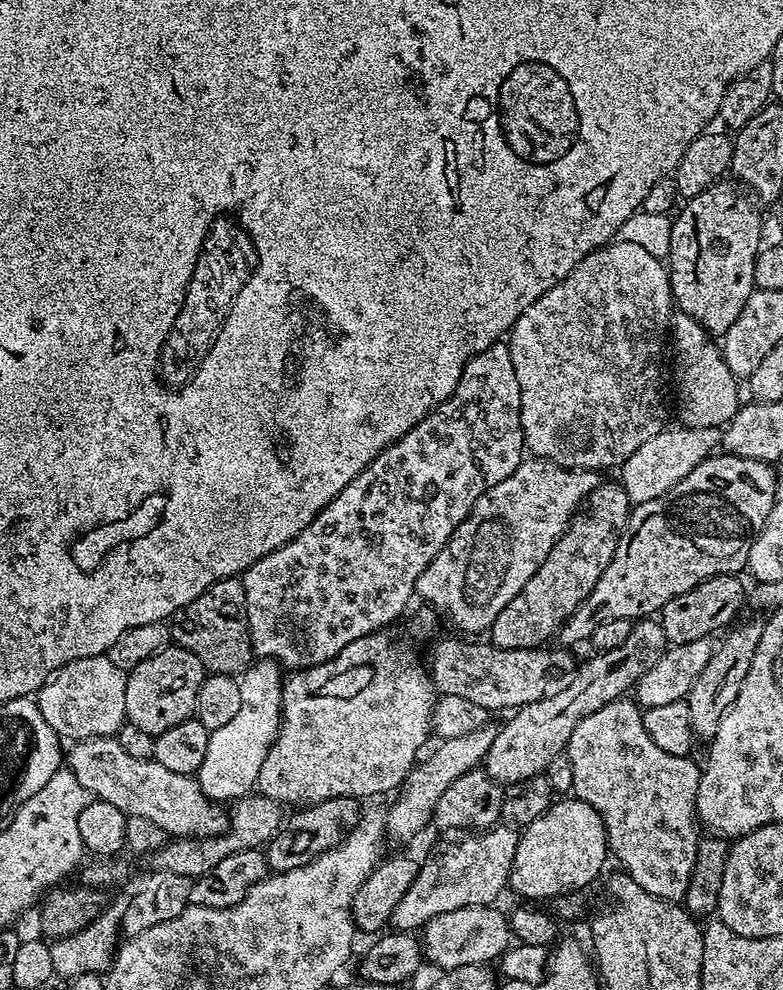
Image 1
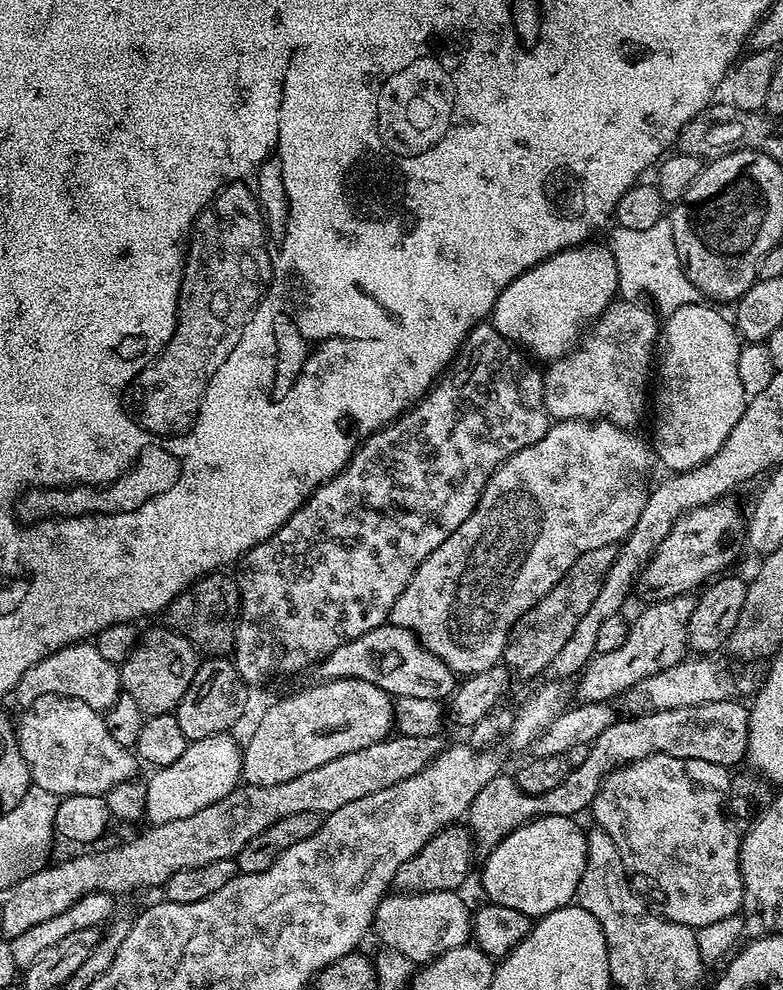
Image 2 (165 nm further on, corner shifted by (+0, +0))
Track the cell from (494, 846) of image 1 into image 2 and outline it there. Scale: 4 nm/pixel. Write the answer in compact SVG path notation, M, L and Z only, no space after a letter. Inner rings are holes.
M739 699L706 702L698 706L686 706L674 710L644 710L641 716L616 719L588 749L586 762L577 768L569 768L566 778L562 778L554 790L546 794L526 794L518 786L515 778L508 774L495 776L482 790L478 798L468 807L466 827L472 834L475 847L481 853L491 852L502 838L506 838L516 828L537 820L540 816L579 817L579 812L587 813L592 800L598 794L600 782L608 773L623 764L636 762L651 756L686 758L698 762L714 762L714 766L731 769L745 759L748 749L748 708L739 704Z

